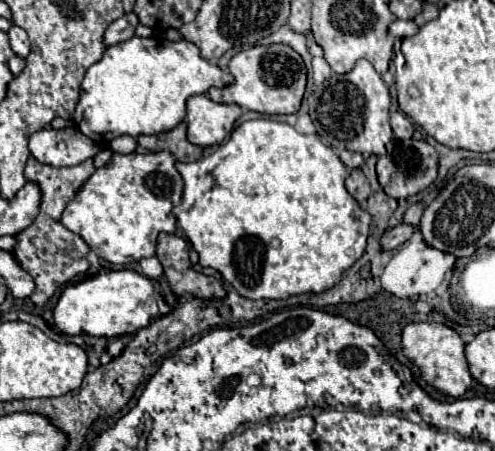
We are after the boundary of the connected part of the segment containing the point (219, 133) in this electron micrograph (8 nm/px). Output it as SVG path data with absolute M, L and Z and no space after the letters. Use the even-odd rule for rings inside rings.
M193 95L187 99L187 137L199 147L221 143L239 115L239 105L215 103L207 95Z

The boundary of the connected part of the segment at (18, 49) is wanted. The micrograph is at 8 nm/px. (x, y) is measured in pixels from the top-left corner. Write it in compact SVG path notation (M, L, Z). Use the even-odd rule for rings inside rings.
M11 25L11 29L7 31L7 35L9 35L11 49L13 49L19 57L27 57L27 55L29 55L29 49L31 49L31 43L29 43L27 33L25 33L21 27Z

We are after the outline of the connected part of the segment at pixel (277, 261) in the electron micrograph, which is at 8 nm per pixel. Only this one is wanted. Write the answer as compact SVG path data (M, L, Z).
M307 67L307 70L306 87L308 88L305 90L299 111L291 115L263 116L259 119L245 121L237 129L233 129L229 141L221 143L215 153L211 153L207 157L201 157L197 161L191 161L191 163L181 163L181 161L175 163L177 171L181 173L181 177L185 181L183 199L181 199L179 207L175 207L175 217L177 217L177 223L181 225L181 229L185 231L187 239L193 243L193 249L199 253L199 265L201 267L213 267L215 271L219 271L227 283L231 283L243 297L249 297L249 299L287 299L287 297L299 295L299 293L321 293L327 287L333 287L341 279L341 275L365 251L365 241L367 241L367 235L369 235L371 215L367 211L363 211L359 207L359 203L347 193L347 189L345 189L345 179L349 175L347 167L341 163L341 159L329 147L325 147L321 143L321 139L316 135L316 127L309 115L307 102L308 97L315 89L315 84L311 67Z

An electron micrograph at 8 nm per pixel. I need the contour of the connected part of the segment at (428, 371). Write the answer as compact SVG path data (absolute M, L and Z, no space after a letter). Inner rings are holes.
M409 323L403 329L403 353L421 369L423 379L445 395L461 397L473 381L469 363L465 359L465 341L455 329L447 327L445 323Z

